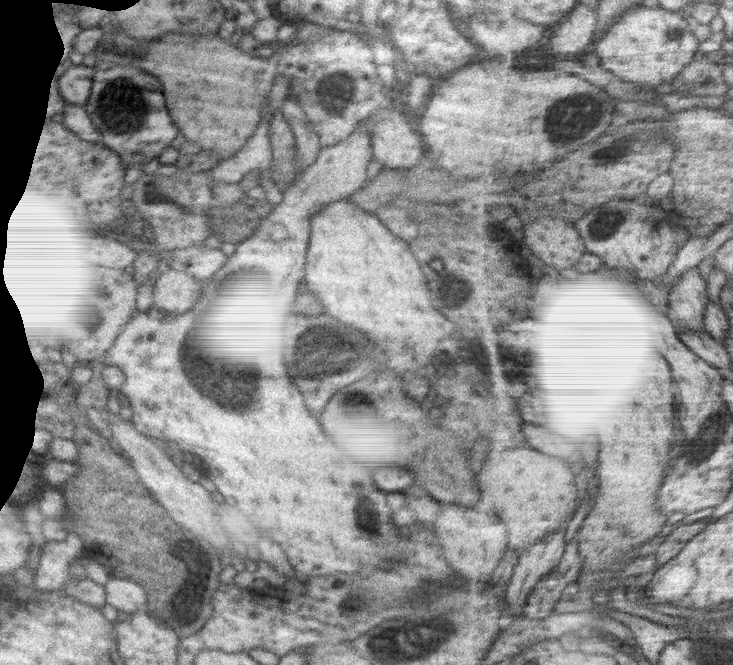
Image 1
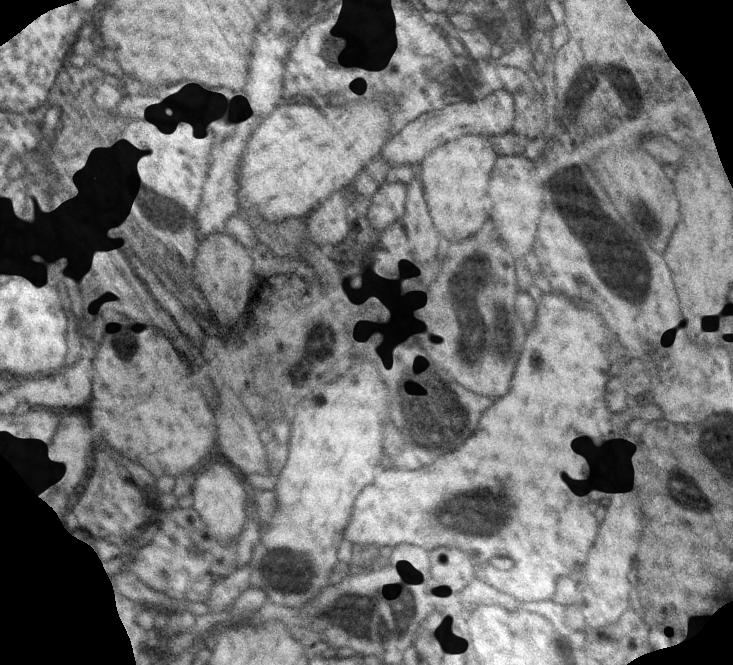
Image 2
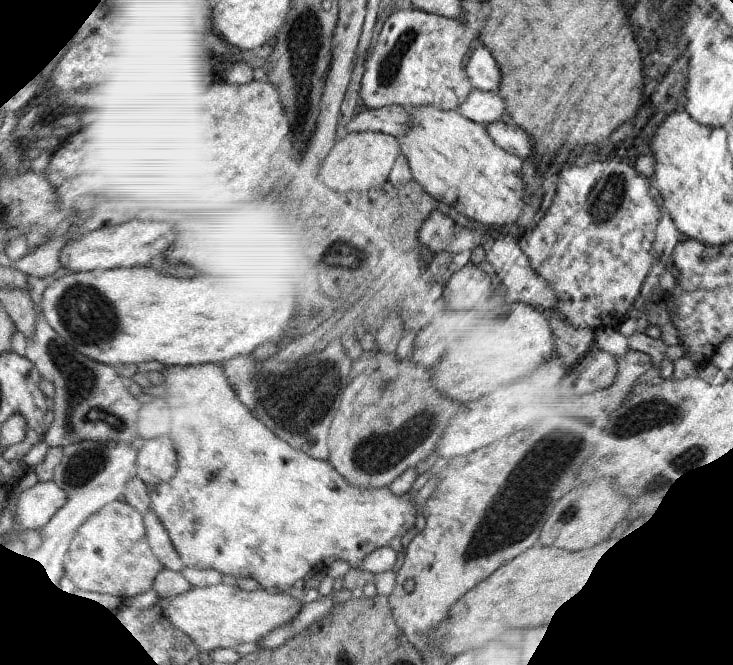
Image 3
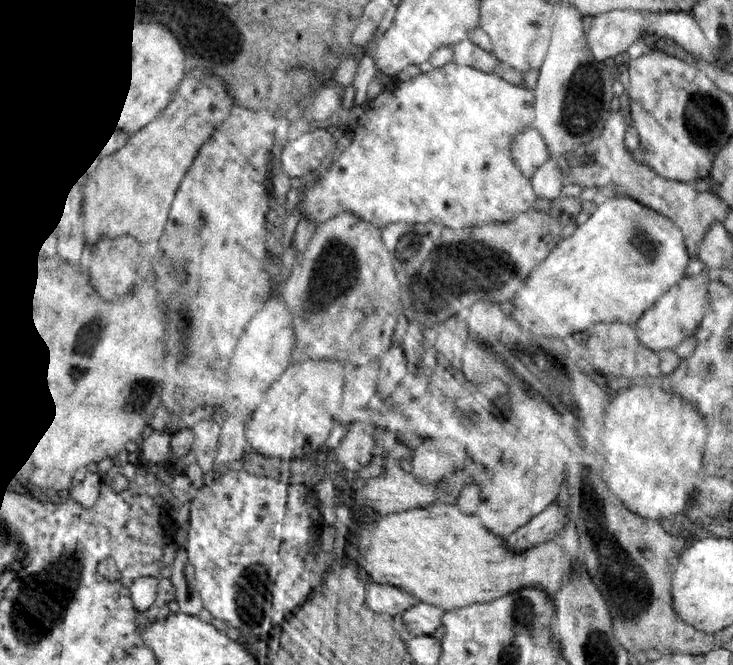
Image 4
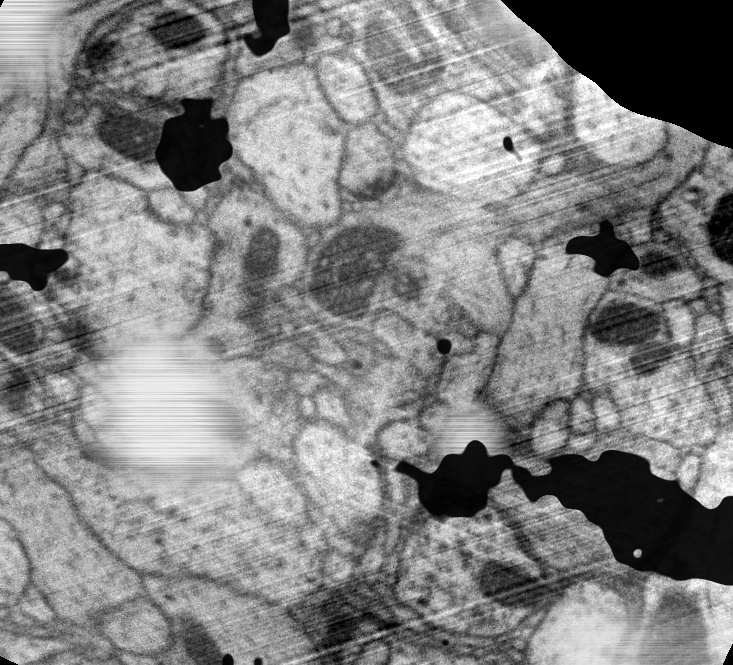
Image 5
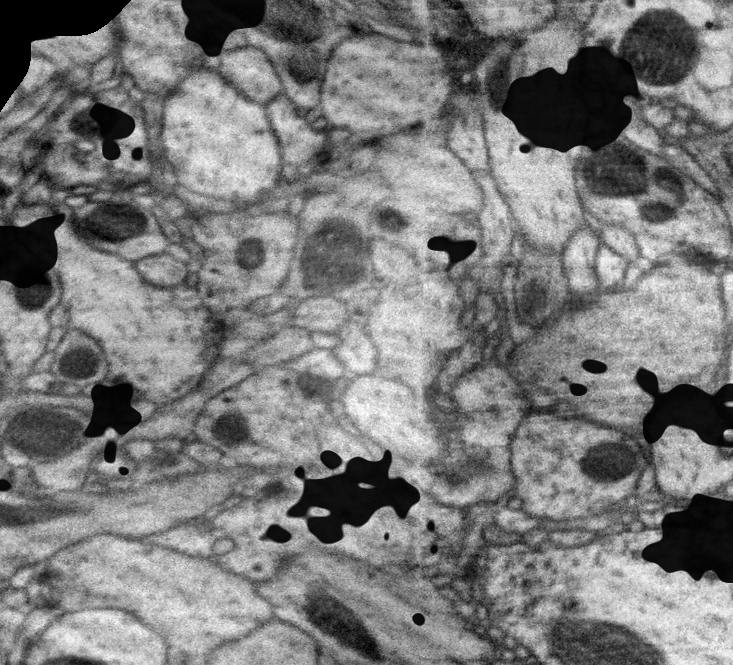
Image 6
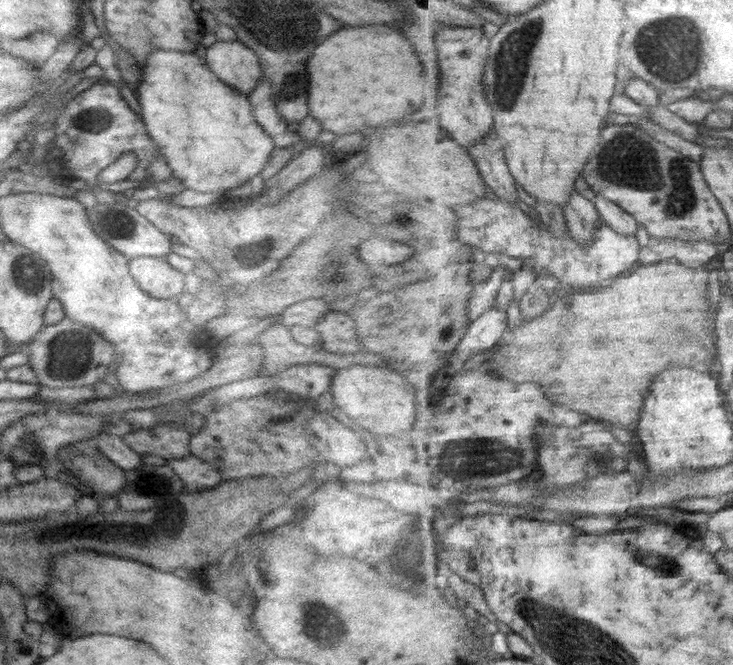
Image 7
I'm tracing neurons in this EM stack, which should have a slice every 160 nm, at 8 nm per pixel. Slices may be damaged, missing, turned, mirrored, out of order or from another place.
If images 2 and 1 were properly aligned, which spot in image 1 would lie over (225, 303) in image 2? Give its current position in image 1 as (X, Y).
(525, 222)

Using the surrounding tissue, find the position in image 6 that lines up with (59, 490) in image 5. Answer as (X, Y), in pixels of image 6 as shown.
(160, 558)

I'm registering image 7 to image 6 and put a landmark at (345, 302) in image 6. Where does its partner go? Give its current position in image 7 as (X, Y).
(349, 308)

